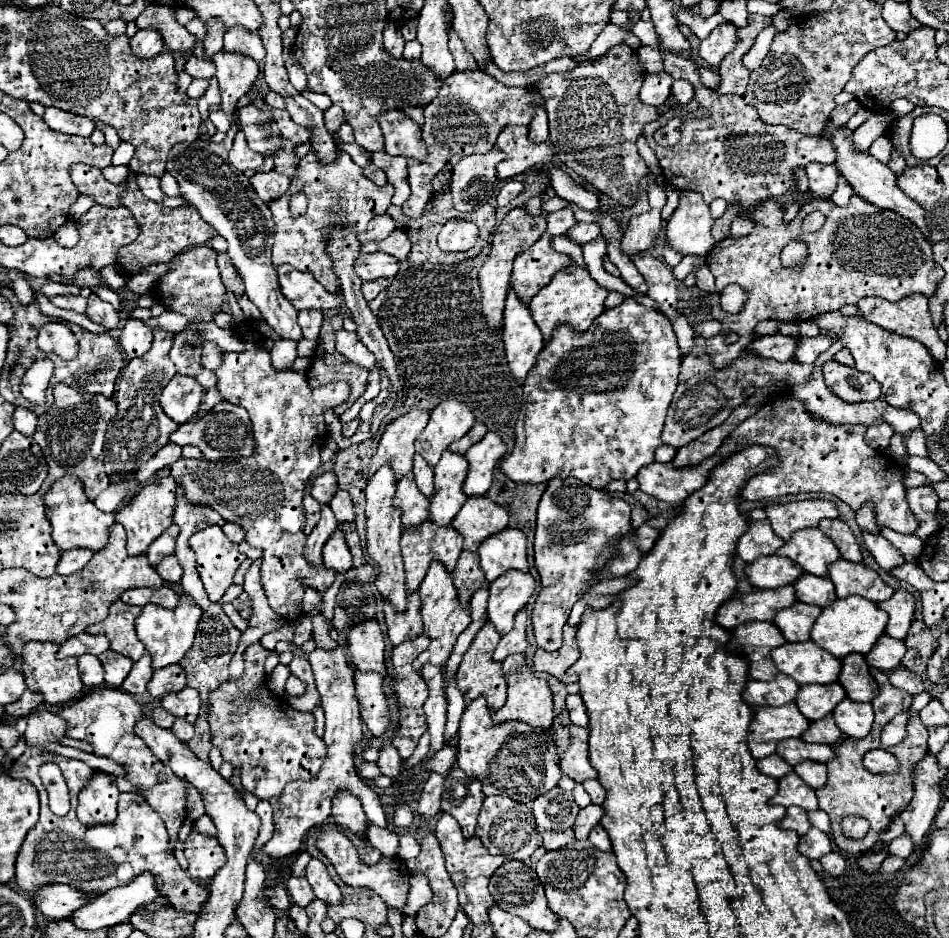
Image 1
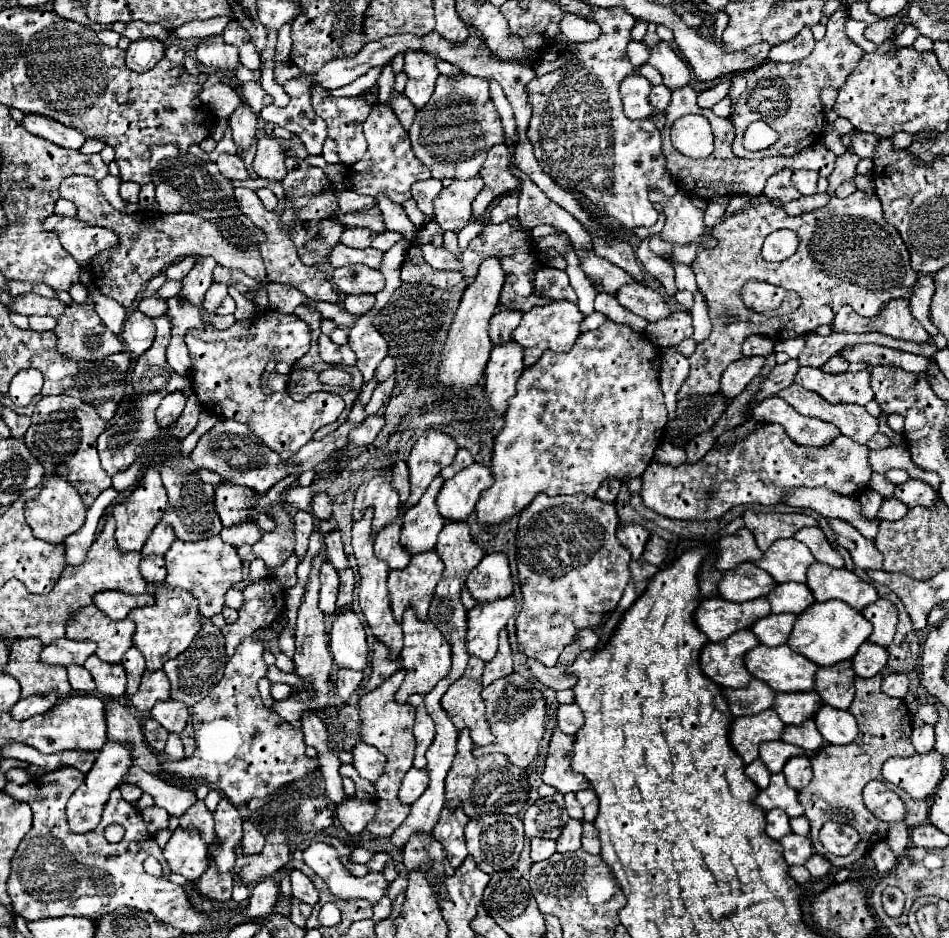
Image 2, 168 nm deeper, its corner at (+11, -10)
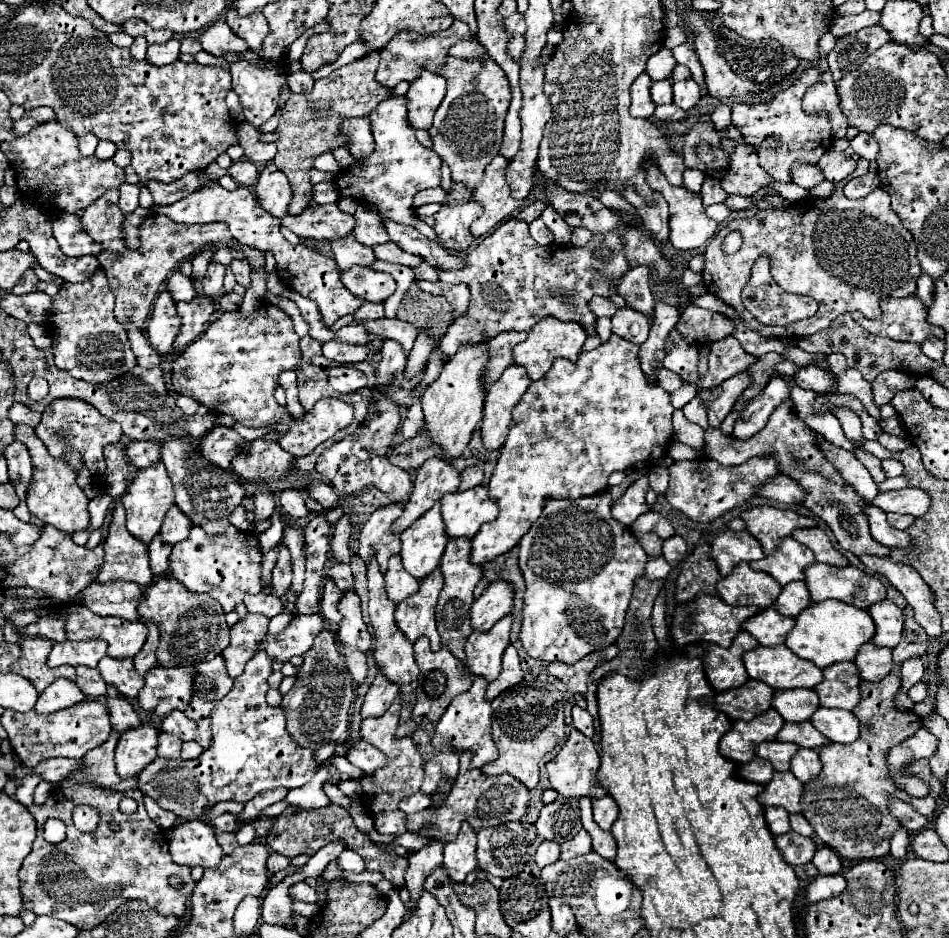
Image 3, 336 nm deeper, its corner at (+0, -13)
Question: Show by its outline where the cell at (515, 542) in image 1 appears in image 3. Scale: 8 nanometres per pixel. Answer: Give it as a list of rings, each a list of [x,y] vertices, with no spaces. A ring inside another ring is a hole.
[[[504,579],[488,583],[482,595],[474,601],[470,609],[472,627],[478,631],[490,629],[498,619],[508,615],[514,605],[514,585]]]

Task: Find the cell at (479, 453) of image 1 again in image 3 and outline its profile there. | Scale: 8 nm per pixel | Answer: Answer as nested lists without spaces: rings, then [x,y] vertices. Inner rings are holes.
[[[486,485],[442,497],[442,519],[448,537],[474,537],[482,523],[496,519],[498,501],[490,497]]]

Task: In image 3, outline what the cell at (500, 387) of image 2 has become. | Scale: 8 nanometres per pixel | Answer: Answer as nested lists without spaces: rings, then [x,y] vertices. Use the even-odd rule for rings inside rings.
[[[514,363],[506,367],[502,377],[486,391],[484,417],[480,425],[486,449],[500,449],[504,445],[512,423],[512,409],[522,399],[530,383],[532,381],[524,367]]]

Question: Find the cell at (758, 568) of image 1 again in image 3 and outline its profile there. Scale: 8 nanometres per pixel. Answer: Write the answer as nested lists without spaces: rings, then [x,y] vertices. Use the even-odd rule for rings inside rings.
[[[738,563],[728,577],[718,581],[716,589],[728,605],[756,605],[766,609],[778,599],[782,585],[774,577],[752,569],[748,563]]]

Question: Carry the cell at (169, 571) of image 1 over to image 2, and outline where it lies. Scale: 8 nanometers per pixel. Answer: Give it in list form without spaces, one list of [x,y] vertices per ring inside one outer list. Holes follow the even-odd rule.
[[[145,556],[141,558],[141,576],[149,584],[163,584],[165,582],[165,558],[163,556]]]

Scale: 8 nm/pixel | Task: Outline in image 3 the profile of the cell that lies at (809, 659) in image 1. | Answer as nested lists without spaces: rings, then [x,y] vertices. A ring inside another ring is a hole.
[[[786,645],[756,647],[744,655],[744,667],[750,679],[762,681],[772,689],[814,689],[822,683],[822,669],[812,661],[800,659]]]

